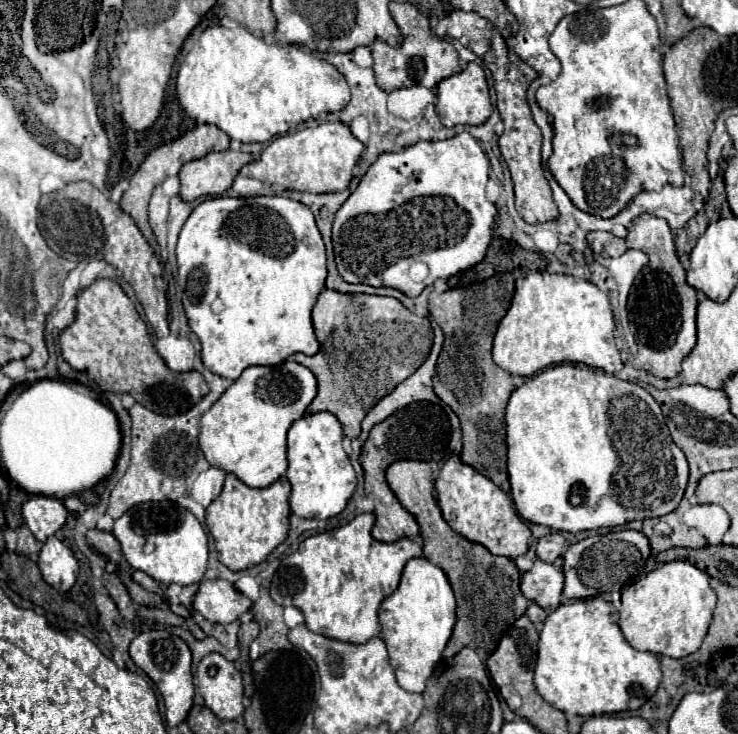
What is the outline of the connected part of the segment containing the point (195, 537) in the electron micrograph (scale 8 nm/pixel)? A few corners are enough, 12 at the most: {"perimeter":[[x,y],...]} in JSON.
{"perimeter":[[177,503],[115,521],[127,563],[159,583],[205,575],[207,535]]}

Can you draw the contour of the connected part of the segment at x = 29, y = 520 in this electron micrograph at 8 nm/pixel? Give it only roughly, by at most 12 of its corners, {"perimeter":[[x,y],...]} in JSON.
{"perimeter":[[35,495],[23,517],[39,541],[65,525],[67,509],[57,499]]}

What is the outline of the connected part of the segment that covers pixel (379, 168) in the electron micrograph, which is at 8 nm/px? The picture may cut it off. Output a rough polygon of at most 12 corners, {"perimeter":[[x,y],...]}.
{"perimeter":[[467,131],[383,153],[333,221],[347,283],[413,297],[483,261]]}

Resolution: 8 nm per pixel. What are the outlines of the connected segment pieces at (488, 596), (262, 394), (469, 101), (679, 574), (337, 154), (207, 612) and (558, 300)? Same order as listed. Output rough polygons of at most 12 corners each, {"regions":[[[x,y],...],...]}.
{"regions":[[[425,461],[387,483],[417,519],[423,553],[449,575],[457,623],[447,647],[484,663],[527,609],[509,557],[455,533]],[[285,361],[247,367],[203,413],[209,465],[263,489],[317,395]],[[469,63],[437,85],[445,127],[481,125],[493,111],[485,71]],[[671,561],[621,593],[631,647],[687,657],[717,595],[705,571]],[[319,115],[268,142],[241,175],[289,191],[349,187],[365,145]],[[201,581],[193,607],[211,623],[231,623],[253,601],[229,581]],[[529,269],[493,361],[521,377],[565,361],[617,373],[609,297]]]}

